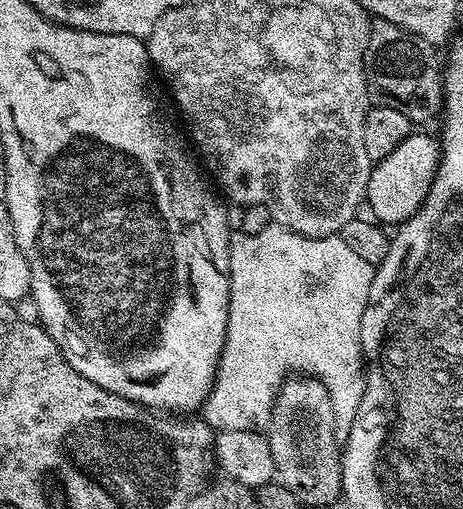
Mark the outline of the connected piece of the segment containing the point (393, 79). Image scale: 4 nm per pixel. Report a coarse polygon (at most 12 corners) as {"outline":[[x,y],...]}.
{"outline":[[371,20],[366,86],[412,123],[443,112],[435,46]]}

